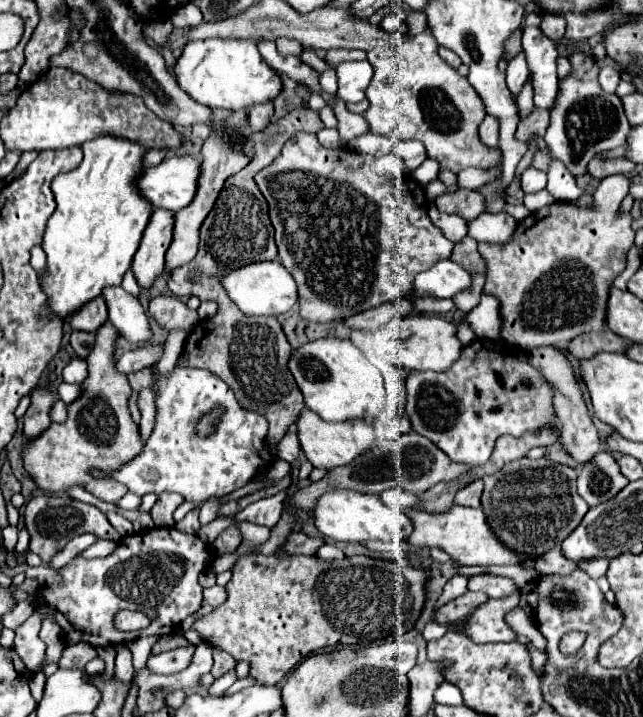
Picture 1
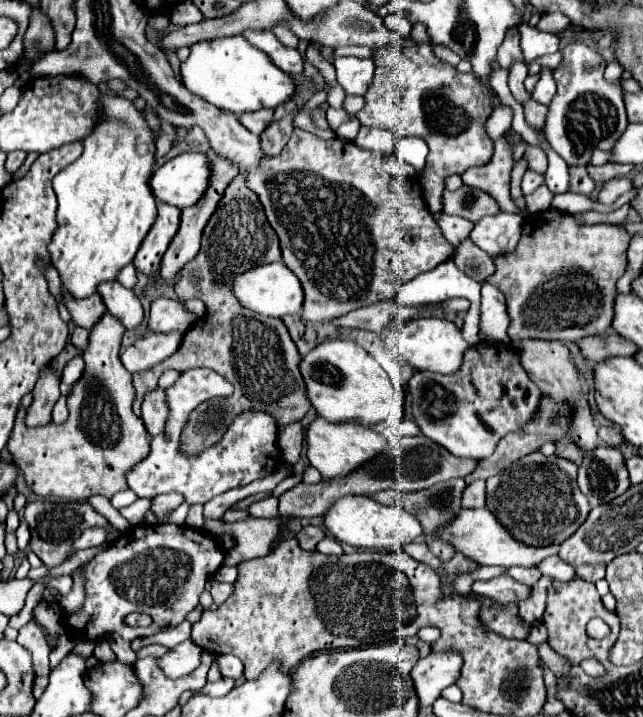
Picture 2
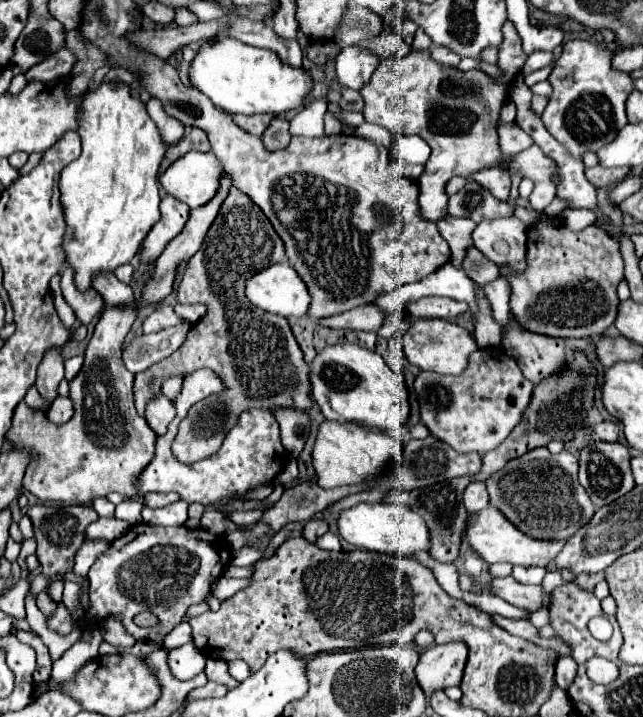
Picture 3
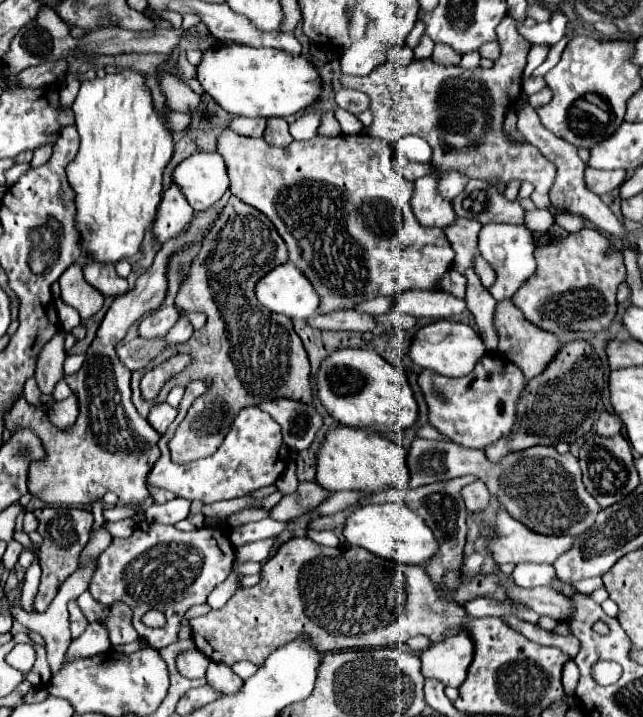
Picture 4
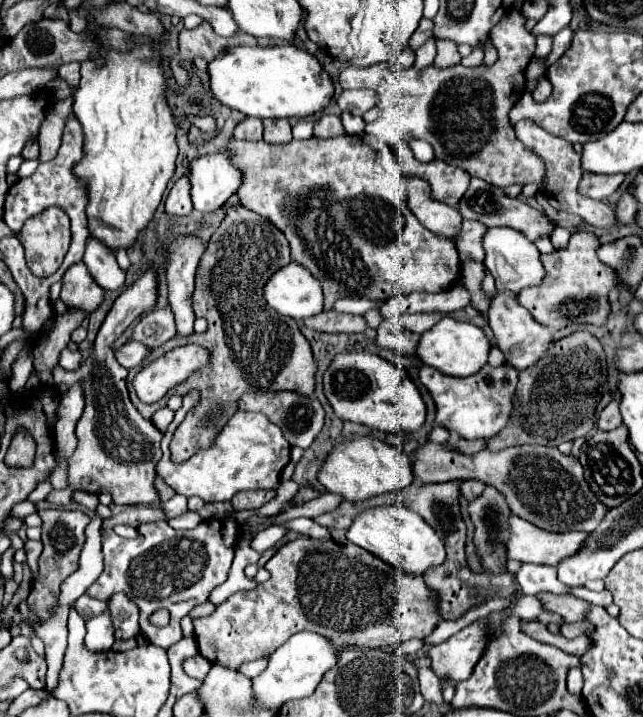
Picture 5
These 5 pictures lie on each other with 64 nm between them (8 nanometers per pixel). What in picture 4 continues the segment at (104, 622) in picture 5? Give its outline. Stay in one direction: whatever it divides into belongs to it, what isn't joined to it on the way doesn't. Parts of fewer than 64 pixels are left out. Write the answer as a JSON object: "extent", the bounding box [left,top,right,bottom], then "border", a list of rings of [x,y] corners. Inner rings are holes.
{"extent":[64,622,110,664],"border":[[[90,622],[86,632],[80,638],[72,640],[70,648],[66,650],[64,664],[76,660],[78,656],[96,656],[100,652],[108,652],[108,648],[110,648],[110,640],[106,628],[100,622]]]}

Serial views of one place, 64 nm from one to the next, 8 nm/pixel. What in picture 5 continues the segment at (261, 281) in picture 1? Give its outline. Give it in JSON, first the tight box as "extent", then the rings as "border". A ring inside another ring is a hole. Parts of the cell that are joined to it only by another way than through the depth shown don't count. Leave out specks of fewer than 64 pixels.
{"extent":[264,260,322,322],"border":[[[294,260],[266,282],[264,300],[276,312],[298,322],[322,312],[320,282]]]}

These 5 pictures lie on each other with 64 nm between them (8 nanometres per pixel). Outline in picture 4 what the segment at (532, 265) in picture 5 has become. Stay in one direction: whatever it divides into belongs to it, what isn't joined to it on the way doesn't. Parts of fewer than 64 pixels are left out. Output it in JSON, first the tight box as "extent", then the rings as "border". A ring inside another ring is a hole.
{"extent":[478,224,536,302],"border":[[[484,224],[478,234],[478,250],[482,257],[496,270],[496,282],[490,292],[496,302],[510,300],[520,284],[536,272],[536,261],[532,252],[535,250],[534,236],[524,226],[516,224]]]}

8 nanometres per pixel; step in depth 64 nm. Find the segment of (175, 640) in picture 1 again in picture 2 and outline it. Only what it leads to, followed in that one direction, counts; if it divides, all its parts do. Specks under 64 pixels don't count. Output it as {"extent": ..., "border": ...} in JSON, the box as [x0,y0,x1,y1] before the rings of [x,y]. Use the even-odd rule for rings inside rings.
{"extent":[136,644,168,659],"border":[[[152,644],[148,645],[142,649],[140,649],[136,656],[138,659],[145,658],[148,656],[154,656],[154,657],[161,657],[165,652],[167,652],[168,649],[165,646],[162,646],[160,644]]]}

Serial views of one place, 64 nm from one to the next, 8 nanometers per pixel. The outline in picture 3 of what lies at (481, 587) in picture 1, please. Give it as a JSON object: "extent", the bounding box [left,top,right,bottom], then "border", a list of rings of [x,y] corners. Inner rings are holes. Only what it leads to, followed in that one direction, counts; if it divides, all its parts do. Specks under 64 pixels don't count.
{"extent":[488,576,550,610],"border":[[[512,576],[506,578],[494,578],[488,584],[488,590],[494,596],[500,596],[502,600],[510,602],[512,606],[518,608],[530,608],[536,610],[542,602],[550,604],[550,594],[544,594],[544,590],[540,586],[528,586],[528,584],[520,584],[516,582]]]}

